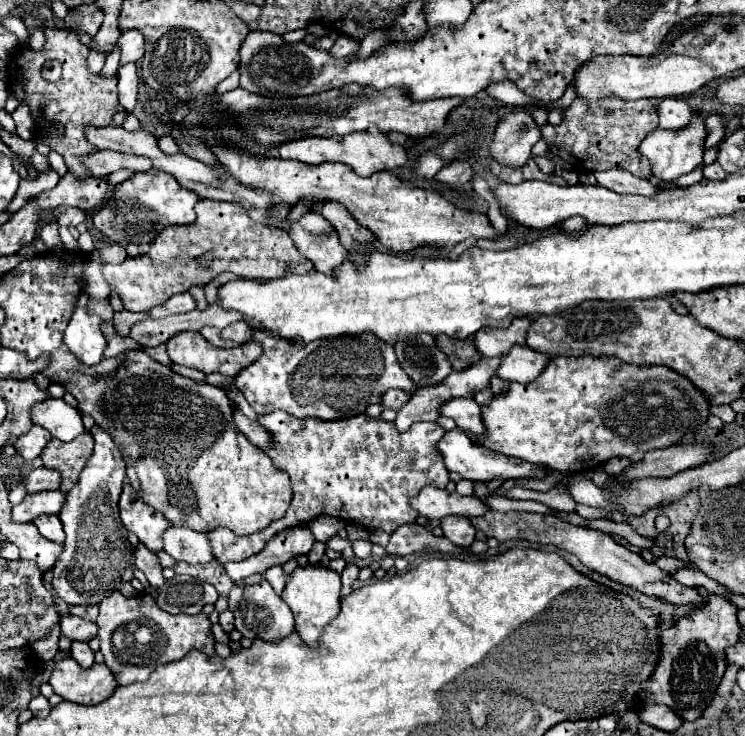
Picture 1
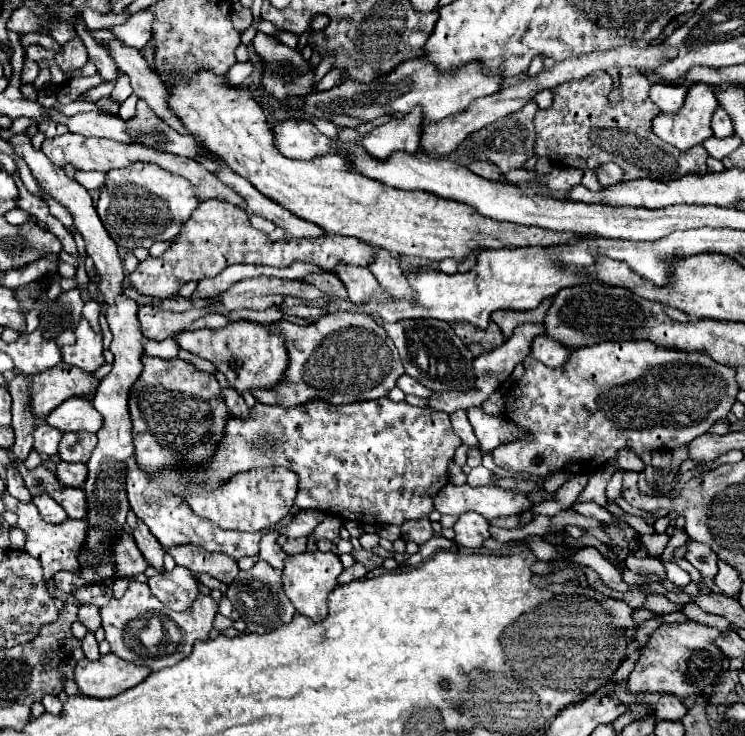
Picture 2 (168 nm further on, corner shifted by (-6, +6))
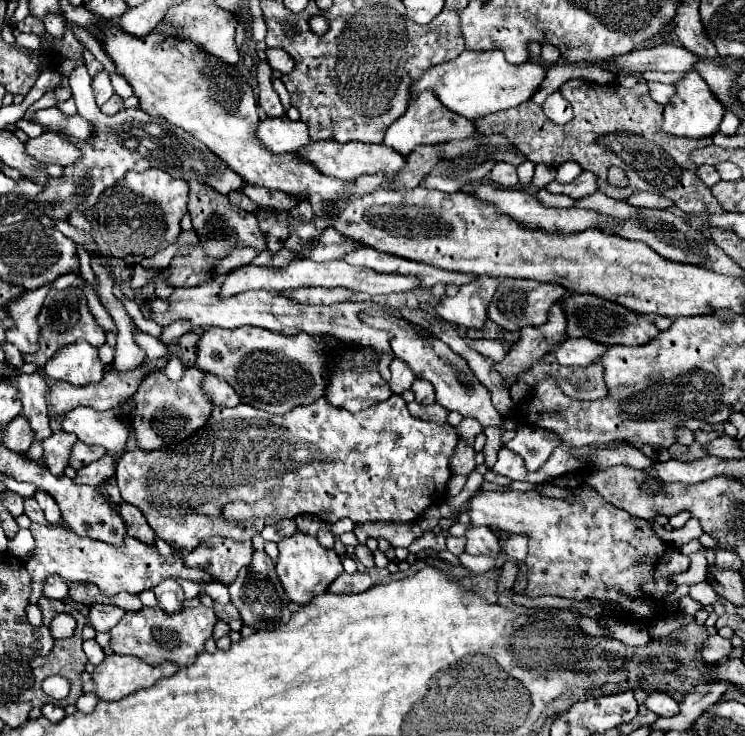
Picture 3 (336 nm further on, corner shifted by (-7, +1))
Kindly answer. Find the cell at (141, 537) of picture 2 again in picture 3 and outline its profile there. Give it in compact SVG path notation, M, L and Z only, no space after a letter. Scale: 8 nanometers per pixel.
M121 502L119 504L119 512L121 512L121 516L123 516L125 524L127 524L127 534L129 536L133 536L133 538L137 538L137 540L141 540L141 542L145 542L149 546L155 544L153 542L155 532L151 530L151 526L147 524L147 520L143 518L143 514L135 506L131 506L127 502Z

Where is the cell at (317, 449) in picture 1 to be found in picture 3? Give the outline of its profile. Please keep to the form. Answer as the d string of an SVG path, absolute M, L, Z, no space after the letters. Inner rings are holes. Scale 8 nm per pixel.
M393 394L389 400L385 402L379 402L367 410L361 410L361 412L347 412L343 408L335 408L327 402L327 398L319 398L317 402L309 404L309 406L297 406L295 410L287 412L285 416L275 416L275 414L269 414L265 410L257 410L253 406L247 406L247 404L239 404L235 408L213 408L213 412L209 414L209 420L207 424L197 430L193 436L185 438L181 444L175 444L175 446L165 446L167 450L151 450L151 452L145 452L145 450L139 450L139 448L133 448L133 450L127 450L119 460L117 460L117 472L115 472L115 480L117 480L117 486L121 490L121 498L133 506L137 506L149 526L155 530L155 534L159 538L163 538L171 548L175 550L195 550L201 540L205 536L227 536L227 538L235 538L235 540L247 540L247 538L253 538L255 534L259 534L263 530L263 526L267 524L273 524L273 522L279 522L283 518L295 518L299 514L315 514L319 516L323 522L337 522L337 520L343 520L343 518L349 518L353 520L355 524L363 524L363 522L375 522L375 520L385 520L385 522L415 522L417 516L421 516L421 512L425 508L429 508L431 504L439 502L445 498L447 494L447 482L451 478L451 470L449 470L449 458L455 450L459 442L459 436L455 432L453 426L449 424L435 424L435 422L425 422L425 420L419 420L419 418L413 418L407 410L407 404L401 396ZM263 494L273 494L273 502L275 502L275 514L273 518L253 518L253 522L227 522L227 518L223 518L223 506L227 506L227 502L257 502Z

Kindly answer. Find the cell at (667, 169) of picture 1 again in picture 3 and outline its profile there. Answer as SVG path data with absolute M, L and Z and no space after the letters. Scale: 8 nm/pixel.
M693 70L687 72L685 78L675 84L675 98L665 106L663 130L683 138L705 138L719 130L723 114L725 114L723 102L715 100L715 94L711 94L707 82L703 82L703 78L699 78L699 74L695 74Z

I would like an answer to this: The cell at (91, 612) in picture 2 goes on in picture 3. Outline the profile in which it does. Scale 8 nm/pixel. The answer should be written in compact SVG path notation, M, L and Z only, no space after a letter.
M93 604L89 608L89 624L97 630L97 632L109 632L121 618L123 618L125 610L117 608L117 606L109 606L109 604Z

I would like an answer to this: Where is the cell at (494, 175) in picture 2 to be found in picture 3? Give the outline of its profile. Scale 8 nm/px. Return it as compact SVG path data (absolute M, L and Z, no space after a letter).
M497 162L489 174L489 178L503 186L503 188L515 188L519 184L519 178L517 178L517 168L507 164L507 162Z

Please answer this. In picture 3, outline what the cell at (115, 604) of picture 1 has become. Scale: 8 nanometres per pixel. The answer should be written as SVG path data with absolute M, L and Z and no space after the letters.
M159 606L157 608L141 608L139 612L125 612L121 622L111 628L111 650L115 654L137 656L149 664L157 662L177 662L181 668L195 662L193 658L203 652L203 644L211 638L213 626L217 616L211 608L197 606L197 608L183 608L177 614L165 614Z

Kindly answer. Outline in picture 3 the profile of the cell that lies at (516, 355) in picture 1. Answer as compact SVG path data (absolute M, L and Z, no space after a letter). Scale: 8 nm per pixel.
M567 338L559 348L553 350L553 356L563 366L583 366L597 362L607 352L609 346L599 346L599 342L591 342L589 338Z

